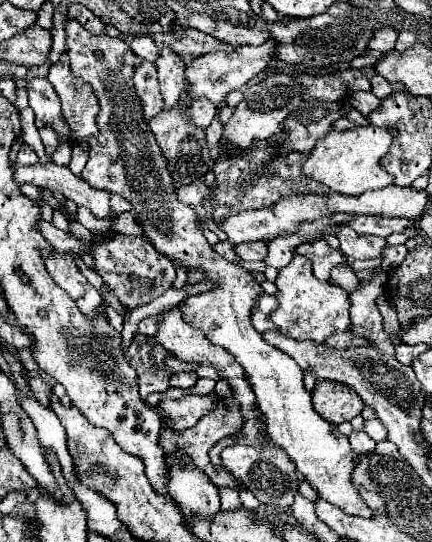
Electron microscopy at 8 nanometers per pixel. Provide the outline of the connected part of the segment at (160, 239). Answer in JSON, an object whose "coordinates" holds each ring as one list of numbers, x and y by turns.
{"coordinates":[[75,20,65,22,67,56,71,60,71,72,87,84,91,84,99,100,97,126,99,134,89,140,89,162,81,172,81,178,97,190,123,196,131,202,145,238,157,252,171,258,175,266,201,270,203,280,215,282,213,290,191,294,181,302,183,320,201,330,211,344,223,346,243,366,257,404,267,418,269,438,283,448,295,462,297,470,317,490,321,498,335,504,353,516,373,516,359,492,351,484,353,452,335,424,327,424,313,408,311,394,303,386,303,370,279,348,267,344,251,324,251,310,263,294,259,282,249,270,219,256,203,236,195,210,177,198,173,176,167,168,167,158,161,156,161,148,143,118,143,104,133,86,133,74,137,66,137,54,121,38,95,36,87,32]]}

